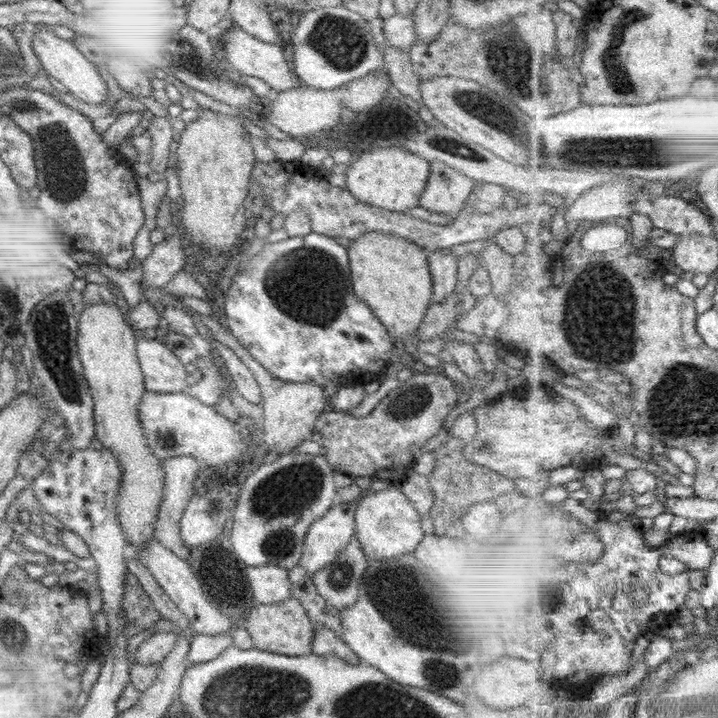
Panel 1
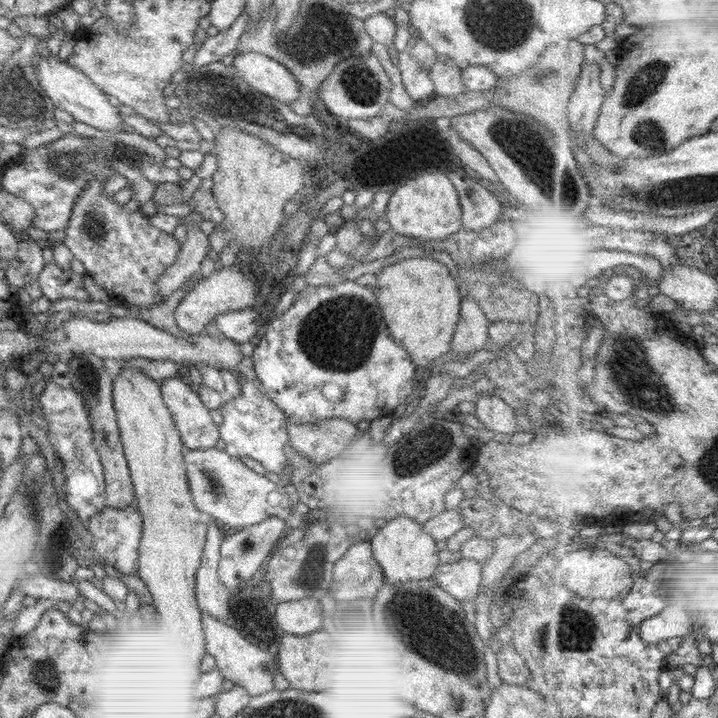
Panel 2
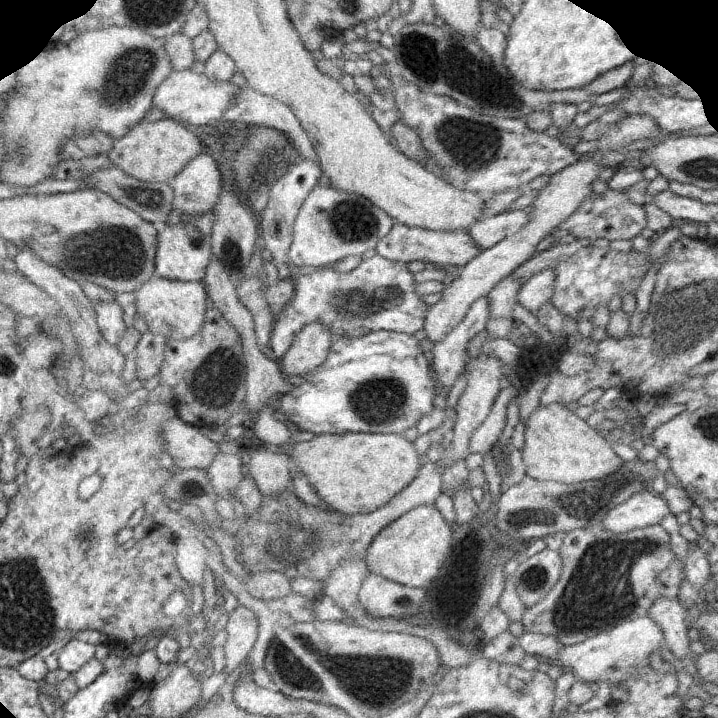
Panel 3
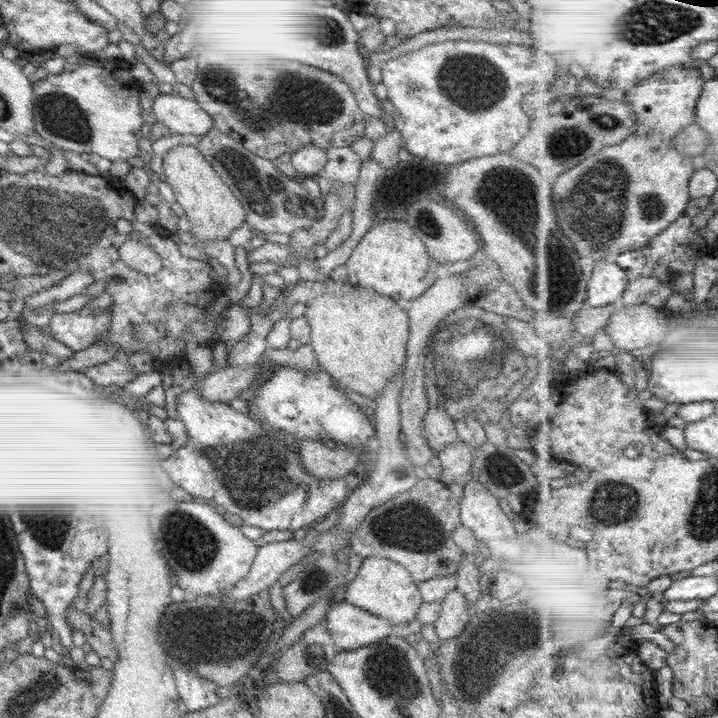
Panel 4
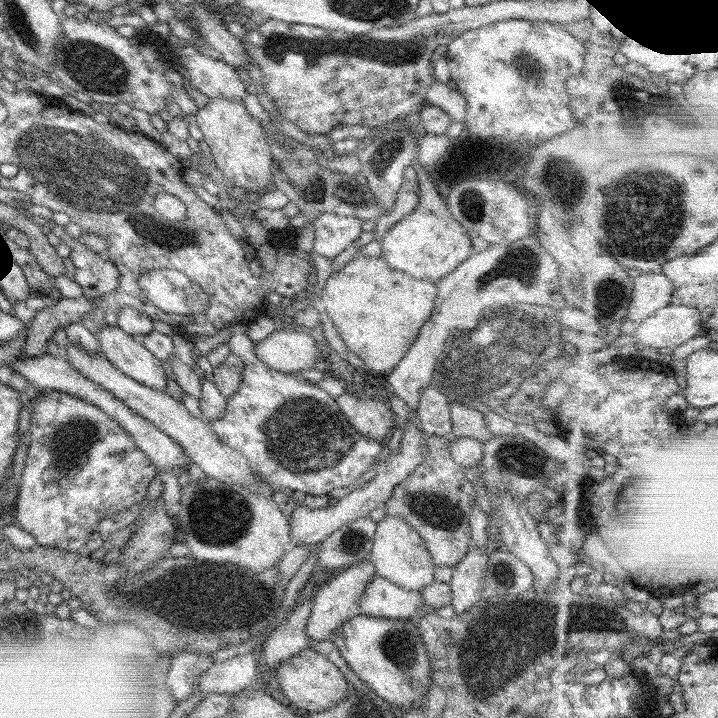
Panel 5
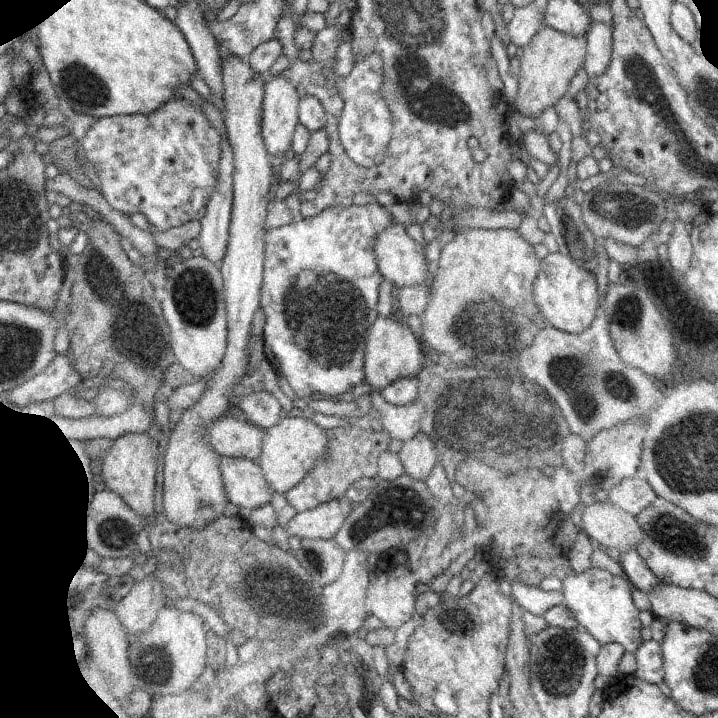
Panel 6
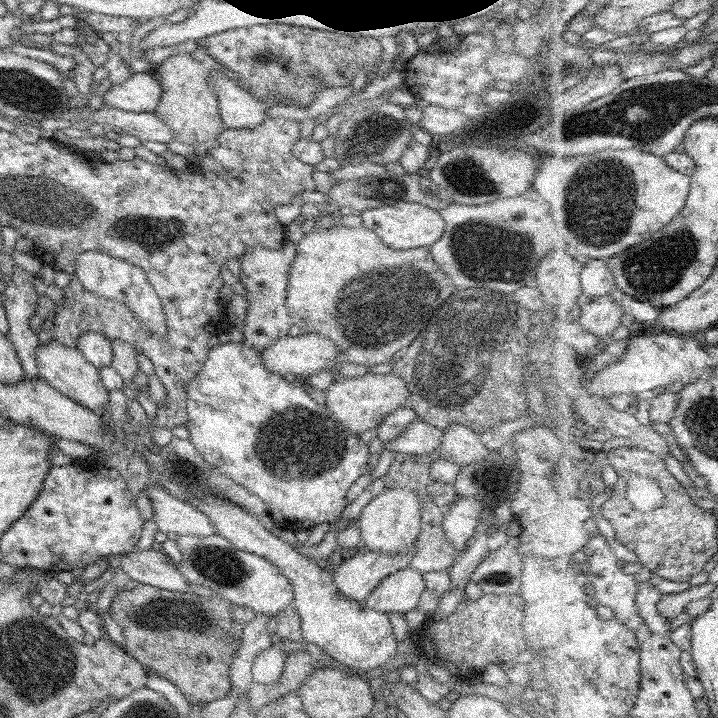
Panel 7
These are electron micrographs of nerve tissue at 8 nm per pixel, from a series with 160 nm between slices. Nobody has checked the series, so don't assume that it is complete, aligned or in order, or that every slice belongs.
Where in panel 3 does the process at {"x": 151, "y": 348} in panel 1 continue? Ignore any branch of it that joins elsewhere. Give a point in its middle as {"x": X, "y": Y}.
{"x": 401, "y": 244}

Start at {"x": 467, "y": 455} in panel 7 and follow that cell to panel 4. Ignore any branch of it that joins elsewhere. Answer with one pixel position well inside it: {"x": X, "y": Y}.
{"x": 439, "y": 429}

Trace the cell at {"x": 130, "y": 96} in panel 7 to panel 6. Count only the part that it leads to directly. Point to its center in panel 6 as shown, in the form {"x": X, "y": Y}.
{"x": 562, "y": 13}

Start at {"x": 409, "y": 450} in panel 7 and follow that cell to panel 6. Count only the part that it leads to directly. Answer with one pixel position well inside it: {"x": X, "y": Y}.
{"x": 402, "y": 422}

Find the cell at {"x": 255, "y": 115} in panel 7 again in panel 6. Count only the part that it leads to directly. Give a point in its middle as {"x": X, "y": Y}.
{"x": 598, "y": 36}

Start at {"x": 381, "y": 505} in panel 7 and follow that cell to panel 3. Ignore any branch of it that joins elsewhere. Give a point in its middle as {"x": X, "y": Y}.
{"x": 176, "y": 309}

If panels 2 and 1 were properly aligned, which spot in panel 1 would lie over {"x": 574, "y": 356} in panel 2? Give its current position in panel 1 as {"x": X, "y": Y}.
{"x": 542, "y": 311}

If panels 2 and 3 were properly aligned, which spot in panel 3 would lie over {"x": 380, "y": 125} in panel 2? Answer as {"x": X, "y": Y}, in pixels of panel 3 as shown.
{"x": 493, "y": 576}

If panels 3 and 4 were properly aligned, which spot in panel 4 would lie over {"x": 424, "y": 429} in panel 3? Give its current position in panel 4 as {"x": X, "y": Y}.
{"x": 303, "y": 335}

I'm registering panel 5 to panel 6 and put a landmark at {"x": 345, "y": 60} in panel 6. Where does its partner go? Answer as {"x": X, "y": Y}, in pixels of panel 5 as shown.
{"x": 98, "y": 256}

